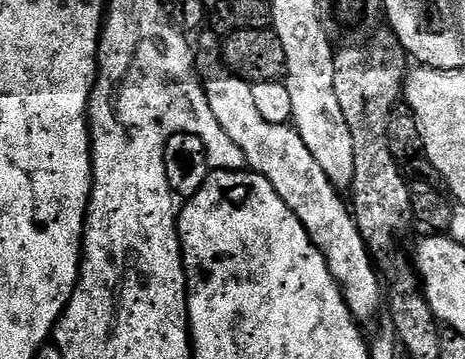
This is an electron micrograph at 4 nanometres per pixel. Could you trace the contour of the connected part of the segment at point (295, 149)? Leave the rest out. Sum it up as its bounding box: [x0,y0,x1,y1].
[205,67,385,323]

